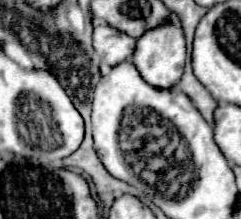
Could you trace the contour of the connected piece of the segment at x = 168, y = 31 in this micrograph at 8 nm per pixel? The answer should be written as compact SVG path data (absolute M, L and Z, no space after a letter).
M173 16L171 22L165 22L153 30L145 32L137 40L137 50L131 60L137 66L143 80L147 84L151 84L153 88L161 88L161 90L175 88L179 84L179 80L183 76L183 68L185 68L185 38L183 38L183 30L179 26L179 18Z

